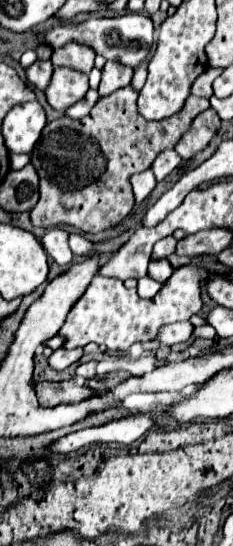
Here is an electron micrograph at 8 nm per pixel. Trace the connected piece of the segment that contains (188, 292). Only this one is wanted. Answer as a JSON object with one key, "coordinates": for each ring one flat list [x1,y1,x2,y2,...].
{"coordinates":[[194,266,178,268,164,288,150,300,142,300,136,294,136,288,126,288,118,278,96,276,84,296,72,306,64,326,60,328,60,334,66,336,64,348,78,348,94,342,98,346,104,344,110,352,126,352,134,342,148,342,158,334,160,326,188,320,192,314,202,310,200,286,208,276,210,272]]}

